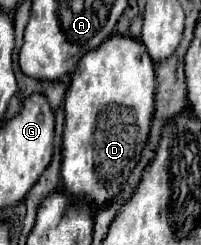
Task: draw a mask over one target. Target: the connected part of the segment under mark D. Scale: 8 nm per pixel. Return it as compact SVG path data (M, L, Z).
M110 36L100 44L100 48L82 56L64 100L66 124L62 136L62 180L68 194L98 208L120 192L120 186L134 170L148 140L150 120L154 114L154 84L154 62L144 44L132 36Z

